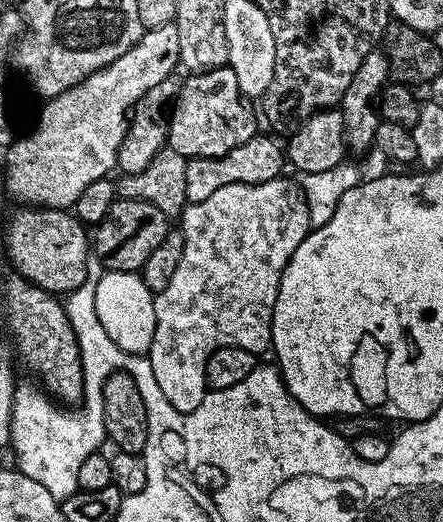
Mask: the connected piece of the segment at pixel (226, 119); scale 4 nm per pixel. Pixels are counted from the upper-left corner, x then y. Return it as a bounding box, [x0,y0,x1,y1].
[168,66,258,158]

